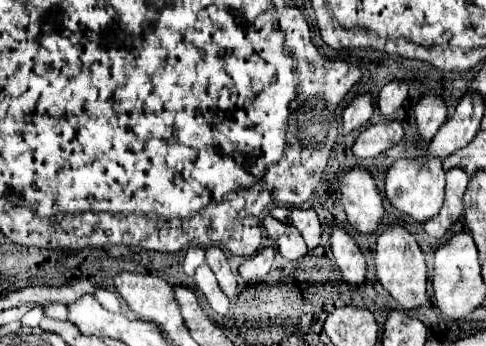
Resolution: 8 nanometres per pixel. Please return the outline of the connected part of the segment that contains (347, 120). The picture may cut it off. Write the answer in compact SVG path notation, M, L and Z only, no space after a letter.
M360 94L342 108L342 128L344 134L350 134L356 128L362 128L374 112L374 102L370 94Z

